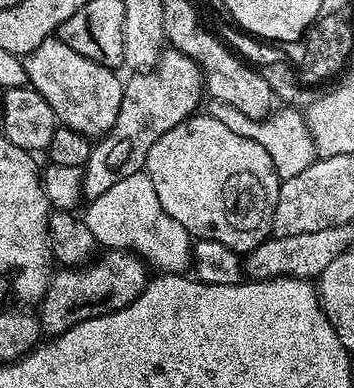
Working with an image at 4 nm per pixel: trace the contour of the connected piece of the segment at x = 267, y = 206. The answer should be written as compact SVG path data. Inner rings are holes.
M196 114L173 126L169 134L161 134L161 138L153 142L153 150L149 150L145 171L153 182L153 190L157 190L157 202L161 202L165 214L177 218L192 237L225 242L225 246L234 252L246 254L272 235L273 210L277 206L281 183L273 158L269 158L257 142L241 134L233 134L233 130L217 122L217 118Z

